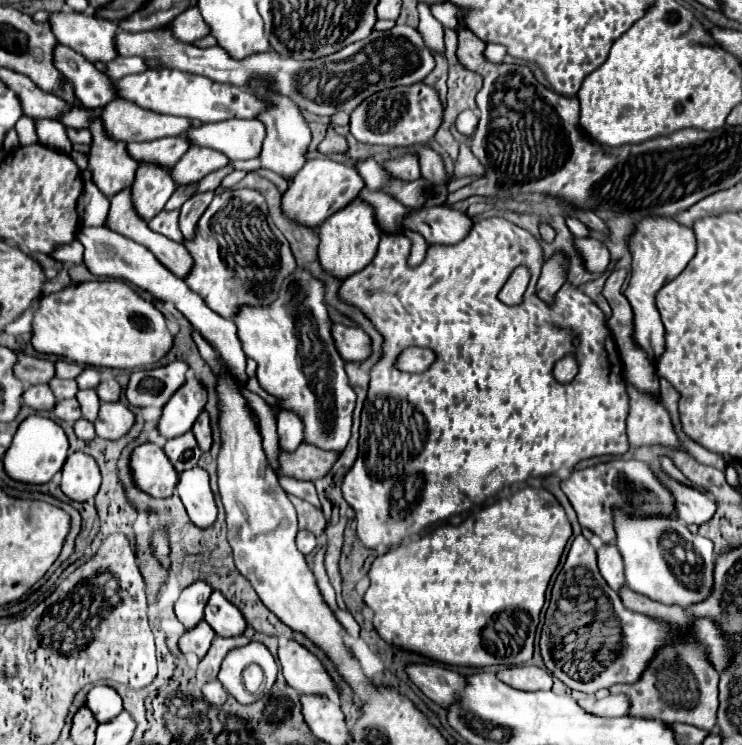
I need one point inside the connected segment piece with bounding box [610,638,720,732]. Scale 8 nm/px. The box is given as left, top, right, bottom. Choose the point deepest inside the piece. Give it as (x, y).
(679, 685)

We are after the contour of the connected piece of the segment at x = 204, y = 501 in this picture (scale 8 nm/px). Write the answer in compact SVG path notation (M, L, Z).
M190 468L180 474L178 496L192 520L198 528L208 528L218 518L218 506L214 494L210 490L208 472L202 468Z

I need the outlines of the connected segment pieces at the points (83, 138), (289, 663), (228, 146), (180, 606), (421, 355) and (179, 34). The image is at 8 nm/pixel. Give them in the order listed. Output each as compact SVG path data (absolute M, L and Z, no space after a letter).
M65 128L65 129L72 144L80 143L91 146L92 138L89 129L81 129L76 131L72 128Z
M292 640L284 648L278 648L278 660L288 686L292 686L296 692L324 694L328 698L334 698L332 678L326 674L320 660L304 646L294 644Z
M224 120L216 124L202 124L200 128L188 128L182 134L192 146L206 146L212 150L222 152L228 160L248 160L256 158L262 152L262 140L264 140L264 126L258 124L258 120Z
M198 580L182 590L176 602L176 616L186 630L194 628L204 618L204 608L208 604L210 594L212 594L212 588L204 580Z
M406 348L402 354L396 358L396 368L402 372L424 372L430 364L434 362L434 352L428 348Z
M190 8L186 14L176 16L176 20L172 20L172 24L168 24L168 28L172 30L172 36L182 44L192 44L198 38L208 36L208 28L200 20L198 8Z

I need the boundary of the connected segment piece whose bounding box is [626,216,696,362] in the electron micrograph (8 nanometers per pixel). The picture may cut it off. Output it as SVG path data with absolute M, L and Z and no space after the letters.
M662 216L644 218L636 222L634 232L628 238L628 250L632 254L632 278L630 278L630 288L626 290L626 298L634 314L632 338L636 340L636 346L646 352L648 360L654 362L664 352L664 326L660 322L654 296L666 282L676 278L686 268L686 264L694 258L696 236L692 228L676 222L674 218L662 218Z

